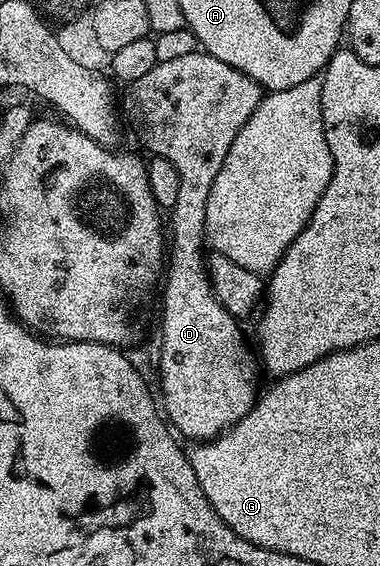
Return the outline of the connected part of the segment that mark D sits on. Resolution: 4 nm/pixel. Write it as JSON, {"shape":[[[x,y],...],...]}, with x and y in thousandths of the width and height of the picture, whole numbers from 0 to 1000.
{"shape":[[[518,85],[518,88],[500,92],[489,99],[458,99],[434,110],[413,110],[405,120],[395,120],[395,127],[384,127],[384,134],[371,134],[366,141],[334,147],[329,159],[337,161],[329,163],[326,173],[321,166],[321,194],[332,203],[334,221],[337,216],[347,221],[350,233],[368,242],[368,251],[392,265],[387,269],[392,274],[447,283],[447,290],[458,290],[458,297],[468,302],[468,346],[461,353],[458,367],[447,373],[447,385],[453,385],[447,440],[437,449],[437,482],[426,491],[426,512],[432,505],[432,542],[421,548],[421,696],[432,701],[426,724],[447,747],[450,758],[466,769],[482,770],[487,767],[489,772],[505,774],[508,783],[542,781],[574,772],[574,769],[608,756],[618,746],[647,737],[666,717],[674,716],[679,701],[679,687],[674,689],[676,627],[668,624],[666,613],[663,618],[653,613],[653,604],[642,599],[639,587],[632,585],[634,571],[605,551],[595,551],[595,544],[574,530],[574,523],[563,523],[563,509],[547,493],[542,468],[542,353],[553,353],[553,332],[584,297],[584,283],[595,283],[595,269],[605,269],[605,254],[616,254],[616,240],[626,240],[626,233],[637,233],[637,219],[647,219],[647,212],[658,212],[668,191],[679,191],[689,171],[689,155],[676,145],[658,141],[658,134],[626,127],[626,120],[605,120],[605,113],[584,113],[584,106],[539,95],[534,88]]]}

